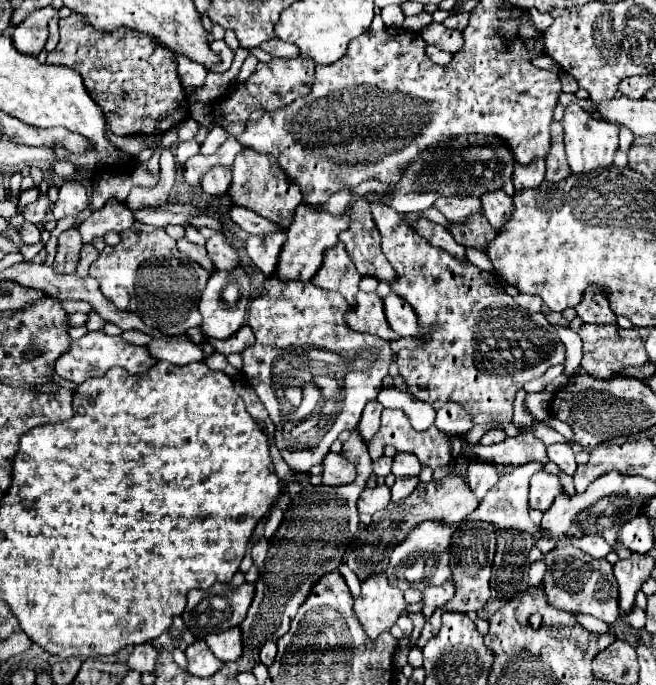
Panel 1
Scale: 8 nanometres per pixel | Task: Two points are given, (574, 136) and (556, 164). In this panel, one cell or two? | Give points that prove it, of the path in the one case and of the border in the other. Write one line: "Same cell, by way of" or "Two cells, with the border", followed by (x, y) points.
Two cells, with the border (562, 121), (562, 125), (564, 128), (564, 147), (566, 150), (567, 160), (572, 173)

